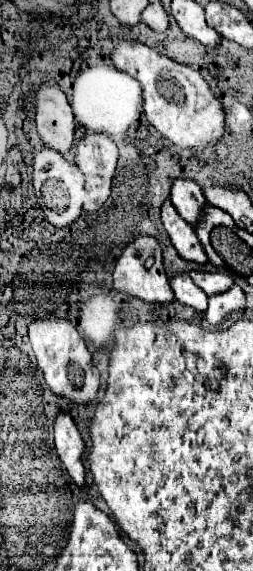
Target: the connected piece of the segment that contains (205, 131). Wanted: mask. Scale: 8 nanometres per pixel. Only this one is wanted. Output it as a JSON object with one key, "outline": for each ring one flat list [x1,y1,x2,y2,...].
{"outline":[[119,40,111,52,111,62,119,72,139,80,147,120,175,146,197,152,207,144,217,144,223,136,223,104,215,98,203,76,193,68,169,60,155,48,137,40]]}

